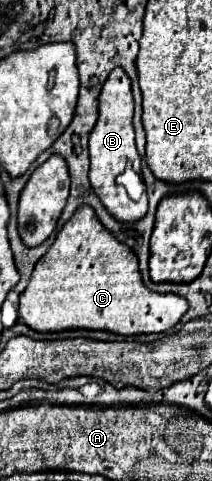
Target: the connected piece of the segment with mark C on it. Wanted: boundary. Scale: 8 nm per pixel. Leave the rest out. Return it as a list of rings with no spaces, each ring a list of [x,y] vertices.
[[[79,206],[75,214],[59,228],[47,254],[35,264],[31,280],[19,300],[21,320],[37,332],[61,332],[73,328],[107,330],[117,334],[149,334],[173,328],[187,312],[187,300],[179,294],[159,294],[145,288],[137,258],[129,246],[123,246],[97,218],[91,206]]]

